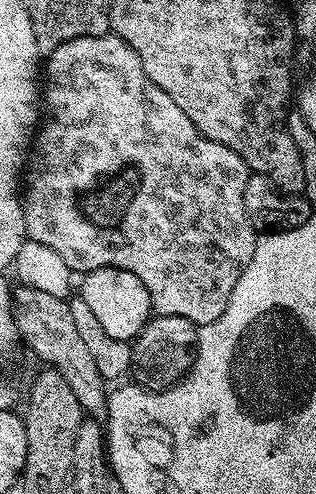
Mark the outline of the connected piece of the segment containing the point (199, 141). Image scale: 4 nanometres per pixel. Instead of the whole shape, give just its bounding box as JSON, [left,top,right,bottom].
[22,34,259,325]

